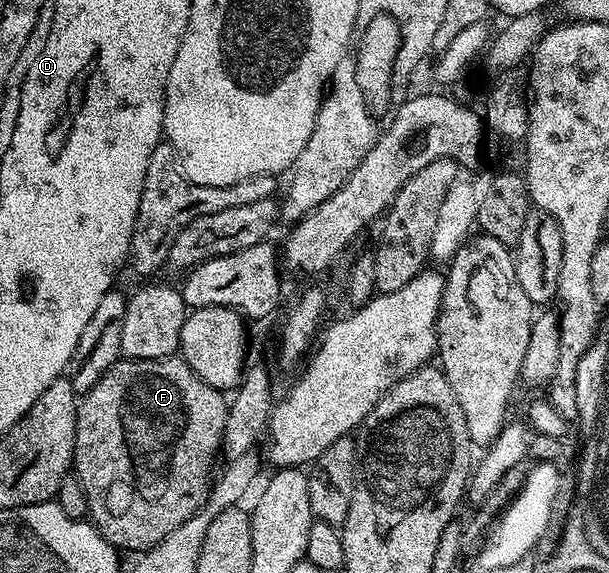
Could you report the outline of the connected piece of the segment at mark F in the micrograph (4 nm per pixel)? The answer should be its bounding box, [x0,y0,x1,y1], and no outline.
[72,356,228,552]

